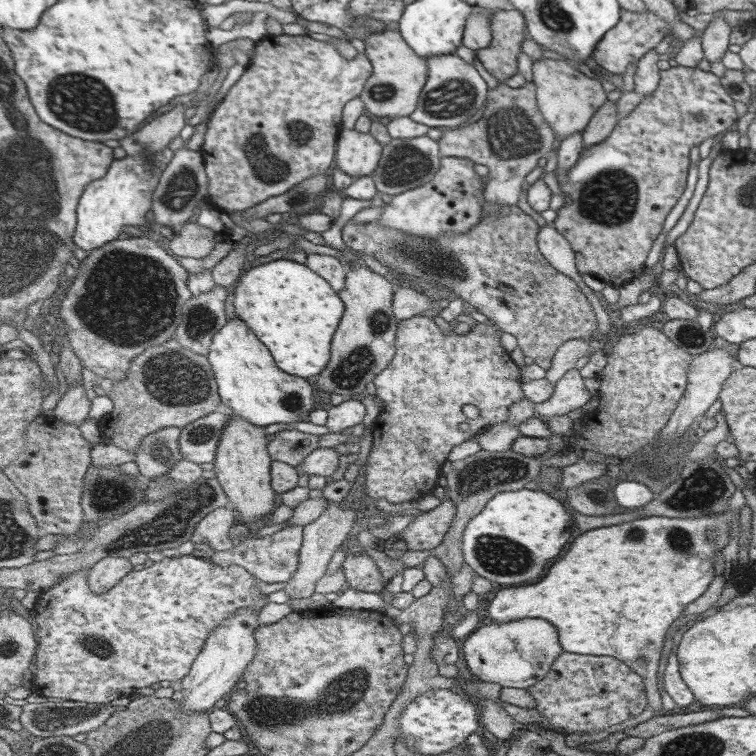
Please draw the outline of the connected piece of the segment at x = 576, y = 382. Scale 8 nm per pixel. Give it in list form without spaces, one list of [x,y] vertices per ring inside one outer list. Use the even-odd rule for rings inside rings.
[[[571,368],[554,383],[549,398],[543,402],[533,403],[533,410],[541,416],[563,416],[566,412],[583,406],[589,398],[590,394],[585,389],[579,371]]]

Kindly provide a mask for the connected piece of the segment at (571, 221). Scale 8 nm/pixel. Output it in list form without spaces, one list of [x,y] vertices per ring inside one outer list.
[[[677,65],[669,67],[667,70],[661,70],[659,76],[656,89],[646,100],[640,102],[631,112],[618,119],[613,130],[601,142],[583,147],[573,166],[567,170],[559,171],[557,176],[558,182],[561,184],[561,193],[564,194],[563,198],[567,204],[556,212],[557,215],[552,225],[573,249],[576,269],[580,273],[592,274],[595,278],[613,286],[633,282],[633,279],[645,271],[645,262],[649,262],[649,250],[653,250],[653,242],[657,242],[657,238],[661,238],[661,234],[665,234],[665,218],[669,218],[669,214],[673,214],[673,206],[677,206],[677,202],[681,202],[681,194],[685,194],[685,186],[689,186],[689,154],[693,154],[693,150],[697,150],[697,146],[701,146],[701,142],[705,142],[705,138],[720,139],[722,135],[735,130],[737,126],[737,102],[734,102],[731,96],[723,90],[720,78],[715,74],[700,70],[697,67]]]

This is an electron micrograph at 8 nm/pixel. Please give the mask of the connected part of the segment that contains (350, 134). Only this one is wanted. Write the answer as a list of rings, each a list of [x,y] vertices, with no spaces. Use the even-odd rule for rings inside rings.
[[[345,129],[340,132],[340,138],[336,142],[334,164],[343,174],[352,178],[368,176],[379,162],[381,149],[382,144],[371,134]]]

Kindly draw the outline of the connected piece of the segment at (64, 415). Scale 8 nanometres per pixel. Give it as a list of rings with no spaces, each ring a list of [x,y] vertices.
[[[75,383],[69,386],[61,396],[53,411],[53,416],[78,425],[89,418],[89,410],[91,410],[91,400],[87,396],[85,386],[81,383]]]

